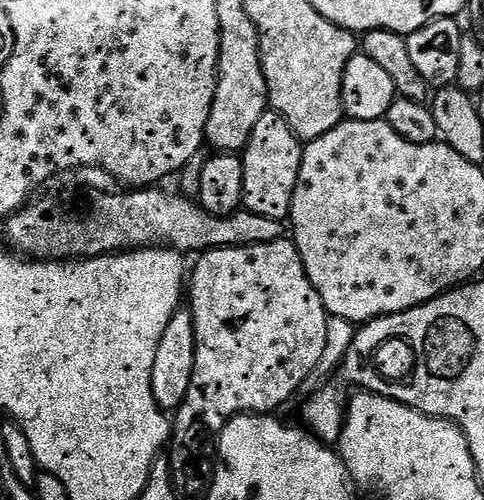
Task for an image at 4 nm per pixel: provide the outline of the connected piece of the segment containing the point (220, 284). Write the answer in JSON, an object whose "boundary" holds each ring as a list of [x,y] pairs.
{"boundary":[[[287,237],[280,238],[276,242],[271,242],[270,244],[254,244],[253,246],[223,246],[221,250],[206,250],[203,251],[199,255],[200,258],[196,262],[196,267],[191,267],[190,270],[190,281],[186,286],[186,302],[190,307],[192,312],[192,319],[194,320],[194,336],[196,337],[196,351],[194,352],[194,372],[192,373],[192,379],[190,380],[190,392],[186,392],[186,401],[180,405],[180,409],[175,411],[174,414],[174,429],[172,431],[172,436],[170,439],[171,449],[176,449],[176,466],[174,462],[174,470],[181,474],[182,477],[188,478],[192,474],[192,466],[200,466],[204,461],[207,460],[208,457],[213,457],[214,447],[217,445],[218,439],[220,437],[220,433],[224,431],[224,426],[228,423],[231,418],[237,418],[240,414],[272,414],[276,412],[276,409],[279,406],[284,406],[288,401],[291,400],[292,397],[295,396],[296,393],[300,390],[300,385],[303,384],[304,381],[307,380],[308,377],[311,376],[312,373],[315,372],[316,369],[320,366],[320,361],[324,358],[324,353],[327,352],[328,346],[330,346],[330,340],[326,336],[326,324],[328,323],[328,319],[330,317],[328,313],[328,309],[322,304],[322,296],[318,296],[318,292],[312,287],[310,284],[310,280],[306,276],[306,268],[302,264],[302,256],[298,252],[298,248],[296,247],[296,243],[289,240]]]}

